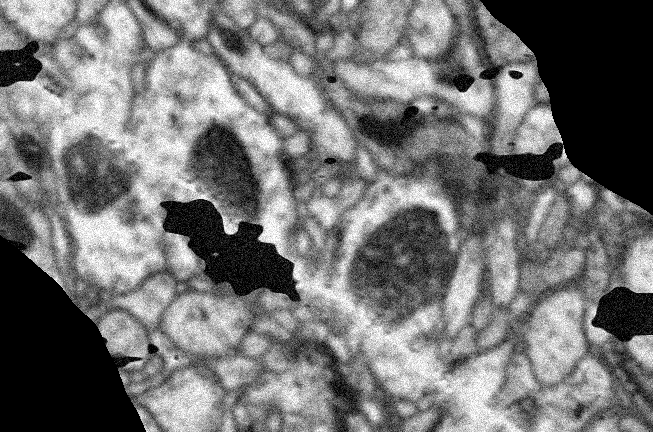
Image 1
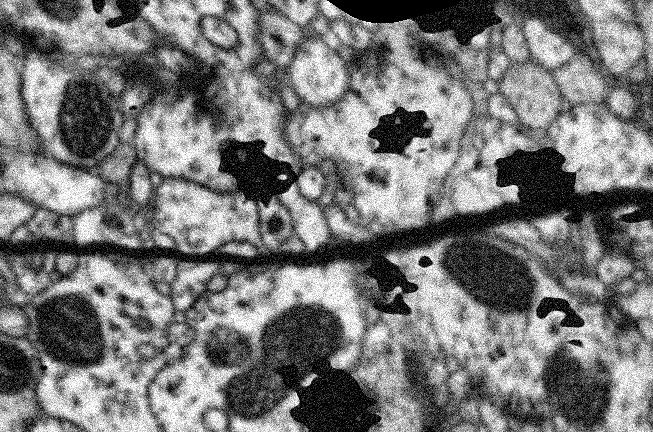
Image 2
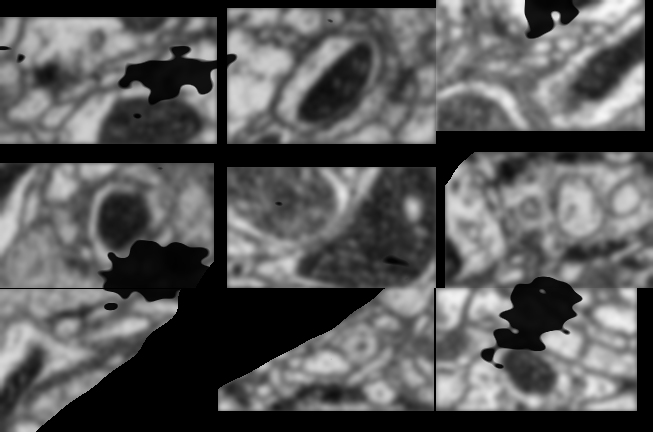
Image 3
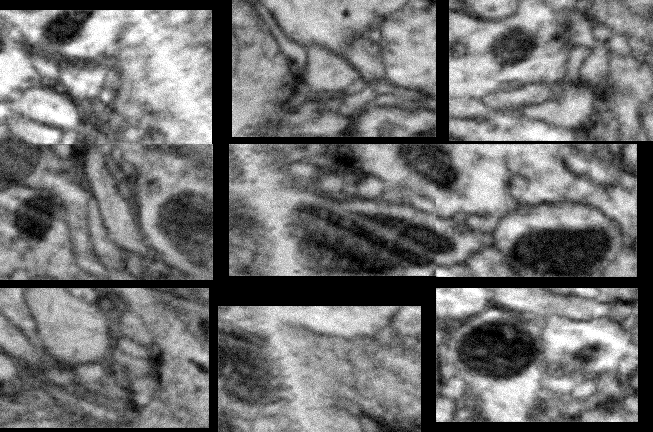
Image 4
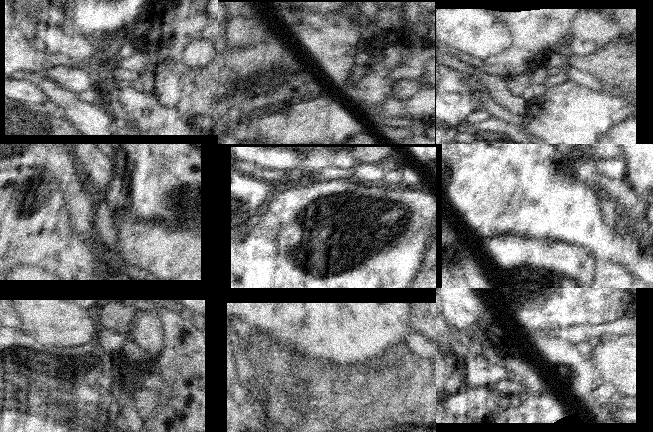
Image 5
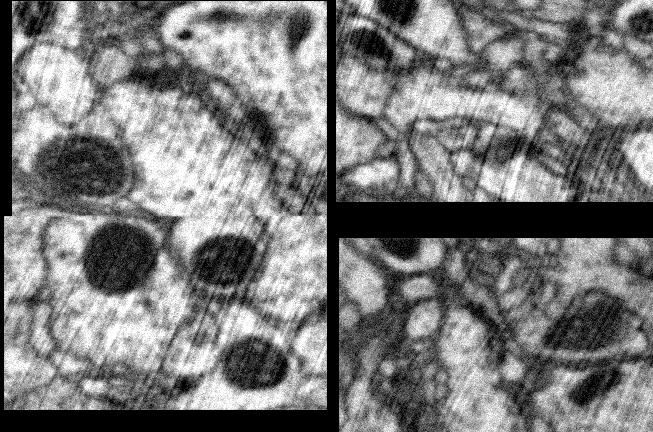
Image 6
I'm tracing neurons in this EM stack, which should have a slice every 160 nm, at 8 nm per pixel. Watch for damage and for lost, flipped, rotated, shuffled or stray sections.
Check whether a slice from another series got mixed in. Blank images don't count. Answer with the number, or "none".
2

